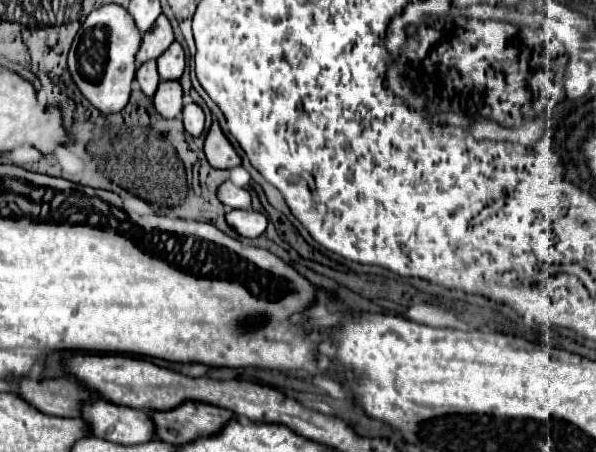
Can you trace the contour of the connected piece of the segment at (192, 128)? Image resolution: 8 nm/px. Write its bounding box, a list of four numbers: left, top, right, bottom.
[184,103,204,137]

